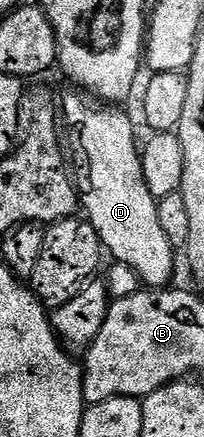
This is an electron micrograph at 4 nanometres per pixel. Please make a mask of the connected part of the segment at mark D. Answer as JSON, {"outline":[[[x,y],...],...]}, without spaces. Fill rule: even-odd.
{"outline":[[[80,90],[71,91],[64,96],[62,116],[76,127],[84,168],[88,171],[82,192],[83,215],[92,223],[101,245],[115,263],[133,268],[141,285],[152,290],[163,288],[171,281],[168,279],[176,268],[177,253],[158,222],[158,201],[150,194],[142,174],[141,149],[138,140],[136,144],[132,120],[120,109],[123,107],[97,100]]]}

